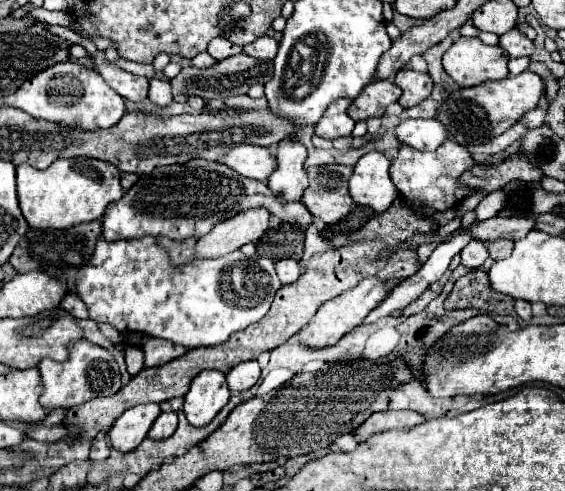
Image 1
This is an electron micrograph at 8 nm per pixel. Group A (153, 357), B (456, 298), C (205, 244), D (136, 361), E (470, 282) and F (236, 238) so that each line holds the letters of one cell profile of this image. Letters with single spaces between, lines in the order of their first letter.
A
B E
C F
D

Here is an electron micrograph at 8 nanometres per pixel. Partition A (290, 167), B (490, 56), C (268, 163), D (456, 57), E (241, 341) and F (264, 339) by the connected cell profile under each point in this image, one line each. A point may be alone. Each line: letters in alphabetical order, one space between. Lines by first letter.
A
B D
C
E F

